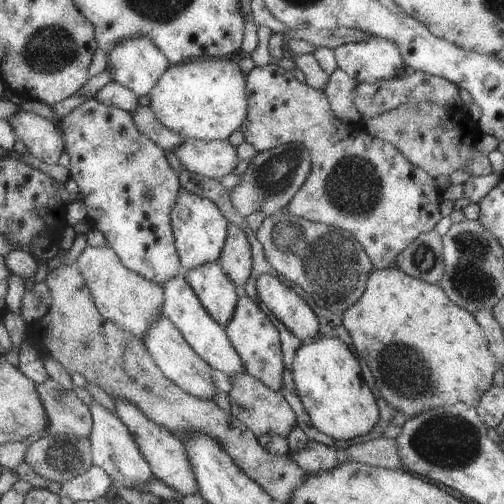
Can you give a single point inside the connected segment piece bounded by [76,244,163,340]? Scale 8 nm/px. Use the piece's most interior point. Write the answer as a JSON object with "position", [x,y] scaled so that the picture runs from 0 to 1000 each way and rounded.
{"position":[260,597]}

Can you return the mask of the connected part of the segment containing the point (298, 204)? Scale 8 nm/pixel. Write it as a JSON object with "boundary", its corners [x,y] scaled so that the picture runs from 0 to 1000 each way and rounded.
{"boundary":[[[530,125],[518,131],[504,131],[496,139],[486,167],[486,187],[492,190],[490,230],[484,230],[482,242],[478,242],[478,246],[474,246],[474,254],[470,254],[470,258],[478,262],[486,282],[500,286],[506,300],[534,298],[562,284],[589,284],[609,298],[609,310],[613,310],[613,317],[617,319],[617,333],[611,341],[609,353],[601,359],[597,373],[593,373],[585,383],[585,389],[577,393],[573,405],[569,405],[563,415],[573,425],[623,442],[641,442],[651,450],[665,450],[683,456],[685,460],[692,458],[704,470],[704,476],[708,476],[708,480],[712,480],[712,484],[722,492],[740,532],[748,536],[784,530],[784,512],[788,510],[788,504],[792,504],[808,484],[817,476],[823,476],[829,464],[859,458],[859,450],[873,435],[871,405],[875,399],[873,379],[863,369],[863,361],[859,361],[861,353],[855,353],[855,347],[847,345],[847,341],[839,341],[835,333],[819,329],[819,325],[815,325],[815,321],[812,321],[812,317],[808,317],[808,313],[804,313],[788,294],[776,290],[770,282],[728,266],[728,262],[714,250],[702,252],[681,244],[677,238],[669,238],[669,234],[665,234],[665,226],[657,222],[643,181],[625,179],[609,165],[595,165],[579,149],[577,139],[565,139],[554,135],[554,131],[546,131],[542,125]]]}

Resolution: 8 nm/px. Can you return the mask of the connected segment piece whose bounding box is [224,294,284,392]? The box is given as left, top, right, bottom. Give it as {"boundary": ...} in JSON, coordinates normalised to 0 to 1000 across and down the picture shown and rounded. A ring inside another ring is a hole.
{"boundary":[[[476,583],[466,601],[462,627],[444,653],[458,687],[482,718],[488,738],[526,762],[534,774],[558,778],[558,770],[562,770],[562,710],[552,659],[538,643],[536,633],[538,625],[532,619],[524,619],[492,587]]]}

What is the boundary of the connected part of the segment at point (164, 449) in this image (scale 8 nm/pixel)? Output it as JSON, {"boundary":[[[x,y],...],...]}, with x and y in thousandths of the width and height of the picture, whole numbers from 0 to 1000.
{"boundary":[[[226,794],[226,806],[228,823],[236,827],[244,845],[248,845],[256,861],[264,865],[270,887],[300,929],[302,942],[359,986],[395,980],[395,968],[391,968],[391,960],[387,960],[387,944],[383,944],[379,921],[375,921],[375,913],[371,913],[371,901],[367,901],[367,889],[357,869],[339,861],[329,849],[319,849],[304,841],[296,829],[288,829],[276,813],[262,808],[252,794]]]}

